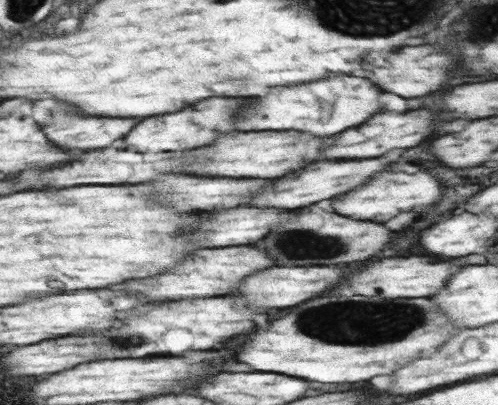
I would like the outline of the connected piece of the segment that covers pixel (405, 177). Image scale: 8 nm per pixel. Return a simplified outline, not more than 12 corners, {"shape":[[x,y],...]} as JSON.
{"shape":[[380,172],[334,198],[338,214],[388,222],[424,210],[444,186],[430,172]]}

